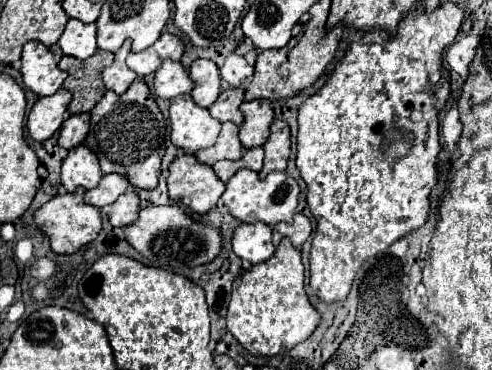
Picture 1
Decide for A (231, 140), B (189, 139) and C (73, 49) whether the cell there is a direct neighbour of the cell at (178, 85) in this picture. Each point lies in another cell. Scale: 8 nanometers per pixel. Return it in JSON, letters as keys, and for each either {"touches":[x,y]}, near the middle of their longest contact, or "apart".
{"A":"apart","B":{"touches":[181,94]},"C":"apart"}

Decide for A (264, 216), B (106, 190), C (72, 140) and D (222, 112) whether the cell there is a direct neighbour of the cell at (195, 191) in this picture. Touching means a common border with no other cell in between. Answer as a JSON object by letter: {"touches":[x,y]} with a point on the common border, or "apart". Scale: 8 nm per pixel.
{"A":{"touches":[222,194]},"B":"apart","C":"apart","D":"apart"}

